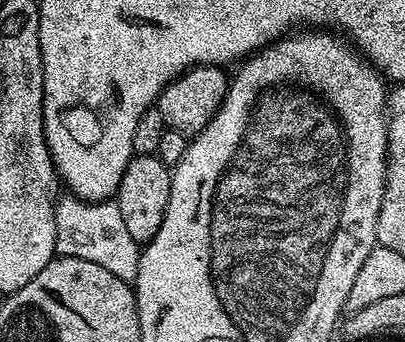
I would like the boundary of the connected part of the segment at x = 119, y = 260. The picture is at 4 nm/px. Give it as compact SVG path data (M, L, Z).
M72 195L62 196L55 217L56 254L97 263L124 281L134 282L138 275L141 245L128 234L116 200L86 202Z

